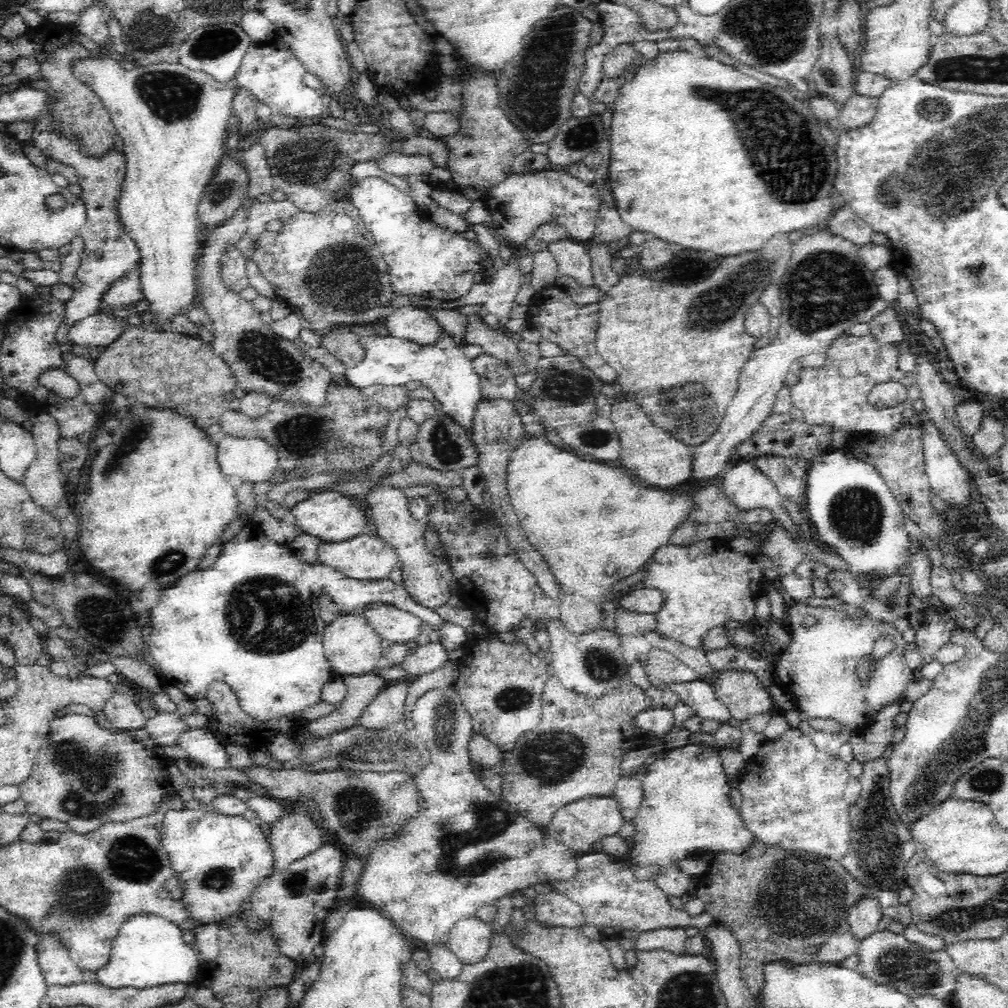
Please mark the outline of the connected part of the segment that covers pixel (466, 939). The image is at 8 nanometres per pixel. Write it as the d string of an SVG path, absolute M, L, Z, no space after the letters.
M466 915L454 923L446 946L458 955L464 964L471 963L485 956L493 931L493 918Z

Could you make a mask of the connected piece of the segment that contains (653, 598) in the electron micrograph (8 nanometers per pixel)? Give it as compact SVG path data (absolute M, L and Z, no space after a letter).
M645 587L619 596L620 608L640 614L658 614L666 607L668 595L660 588Z

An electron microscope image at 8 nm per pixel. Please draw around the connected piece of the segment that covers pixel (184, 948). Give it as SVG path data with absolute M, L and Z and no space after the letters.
M138 911L119 926L110 964L97 973L98 983L111 987L195 984L202 964L196 942L180 928L180 923L160 913Z

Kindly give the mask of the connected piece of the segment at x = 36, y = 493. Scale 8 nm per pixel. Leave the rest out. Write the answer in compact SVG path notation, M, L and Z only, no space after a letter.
M34 409L30 412L30 419L33 422L32 432L36 439L37 456L30 463L30 466L23 472L23 483L30 491L32 499L36 503L50 509L56 510L58 502L64 497L64 479L62 479L58 464L58 439L60 436L58 419L48 411Z

